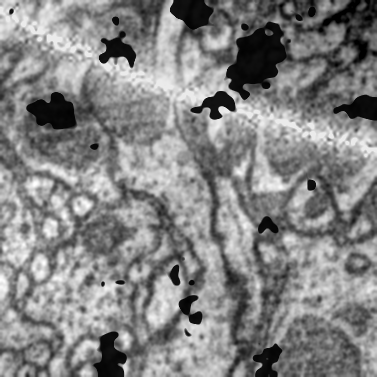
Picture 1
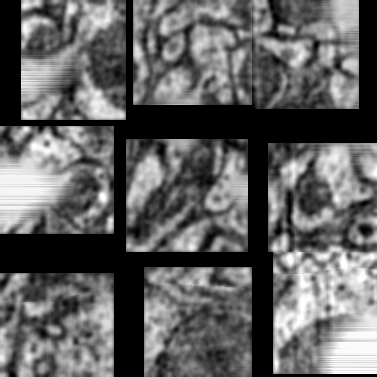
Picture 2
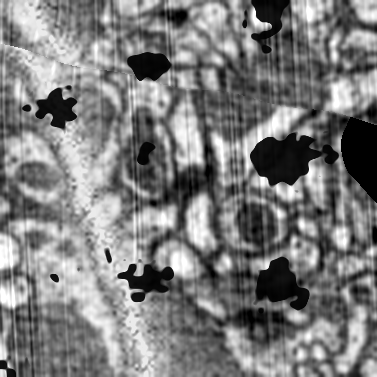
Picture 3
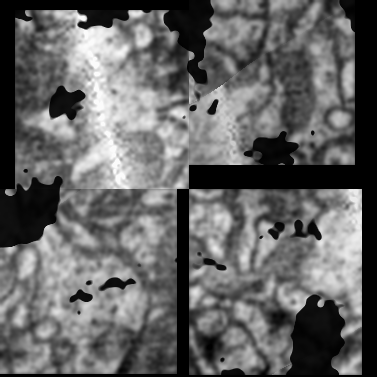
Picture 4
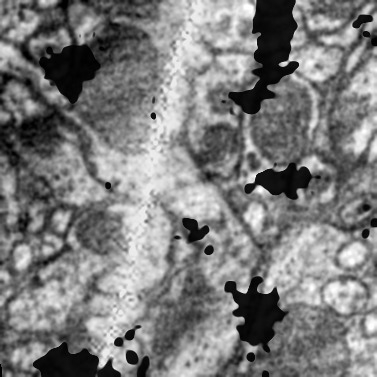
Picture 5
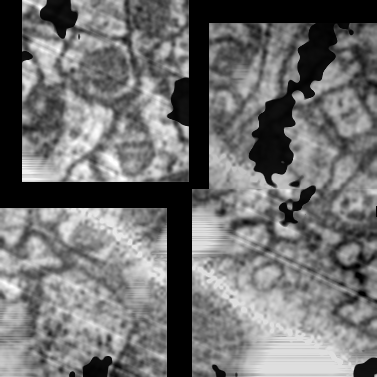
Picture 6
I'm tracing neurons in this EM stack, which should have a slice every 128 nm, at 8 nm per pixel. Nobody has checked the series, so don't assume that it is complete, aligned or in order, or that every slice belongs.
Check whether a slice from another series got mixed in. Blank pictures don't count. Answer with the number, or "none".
none

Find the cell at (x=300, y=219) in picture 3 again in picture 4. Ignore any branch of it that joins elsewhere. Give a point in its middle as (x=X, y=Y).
(x=26, y=263)

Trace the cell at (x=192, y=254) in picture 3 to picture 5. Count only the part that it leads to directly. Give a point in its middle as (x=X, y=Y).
(x=185, y=251)

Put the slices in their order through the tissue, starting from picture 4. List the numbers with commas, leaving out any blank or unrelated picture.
4, 6, 2, 3, 5, 1

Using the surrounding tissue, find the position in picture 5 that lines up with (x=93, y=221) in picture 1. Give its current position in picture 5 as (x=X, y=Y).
(x=79, y=227)

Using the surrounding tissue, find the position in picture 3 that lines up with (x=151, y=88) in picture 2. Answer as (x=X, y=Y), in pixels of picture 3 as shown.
(x=200, y=114)

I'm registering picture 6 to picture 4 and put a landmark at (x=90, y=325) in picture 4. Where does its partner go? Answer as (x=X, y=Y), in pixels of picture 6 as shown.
(x=76, y=351)

